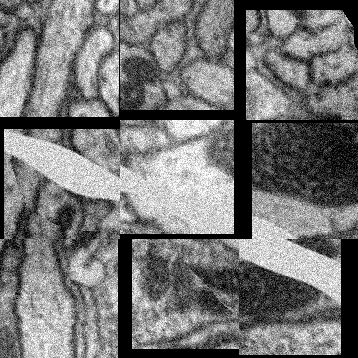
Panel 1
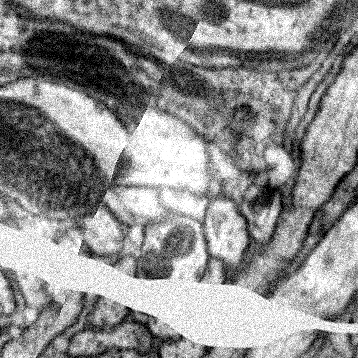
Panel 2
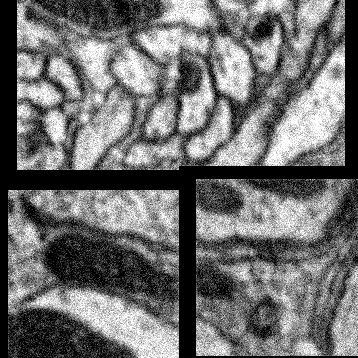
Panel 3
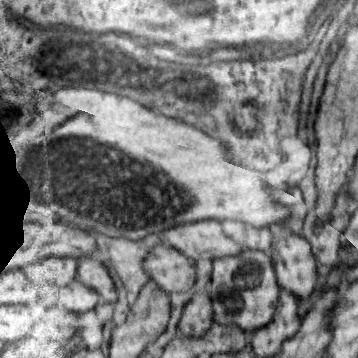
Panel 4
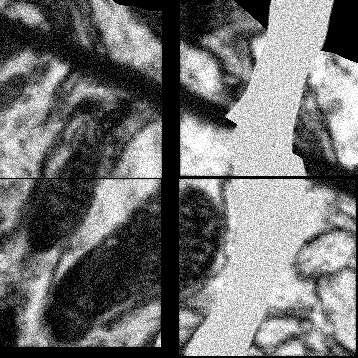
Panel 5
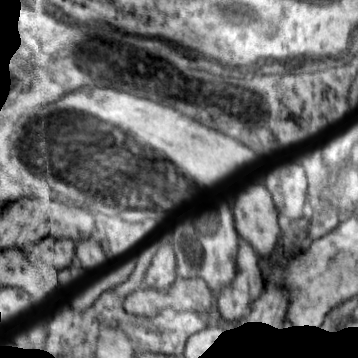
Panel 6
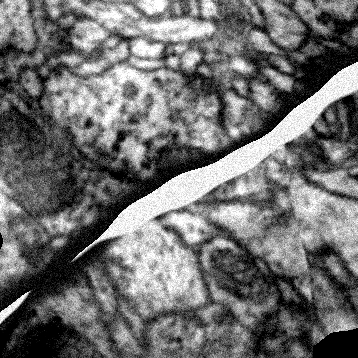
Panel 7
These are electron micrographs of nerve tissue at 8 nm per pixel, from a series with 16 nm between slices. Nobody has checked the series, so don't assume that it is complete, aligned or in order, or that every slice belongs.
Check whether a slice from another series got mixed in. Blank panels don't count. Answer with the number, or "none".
7

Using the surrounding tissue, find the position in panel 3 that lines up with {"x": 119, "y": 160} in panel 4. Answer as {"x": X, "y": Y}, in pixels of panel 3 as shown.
{"x": 87, "y": 338}

